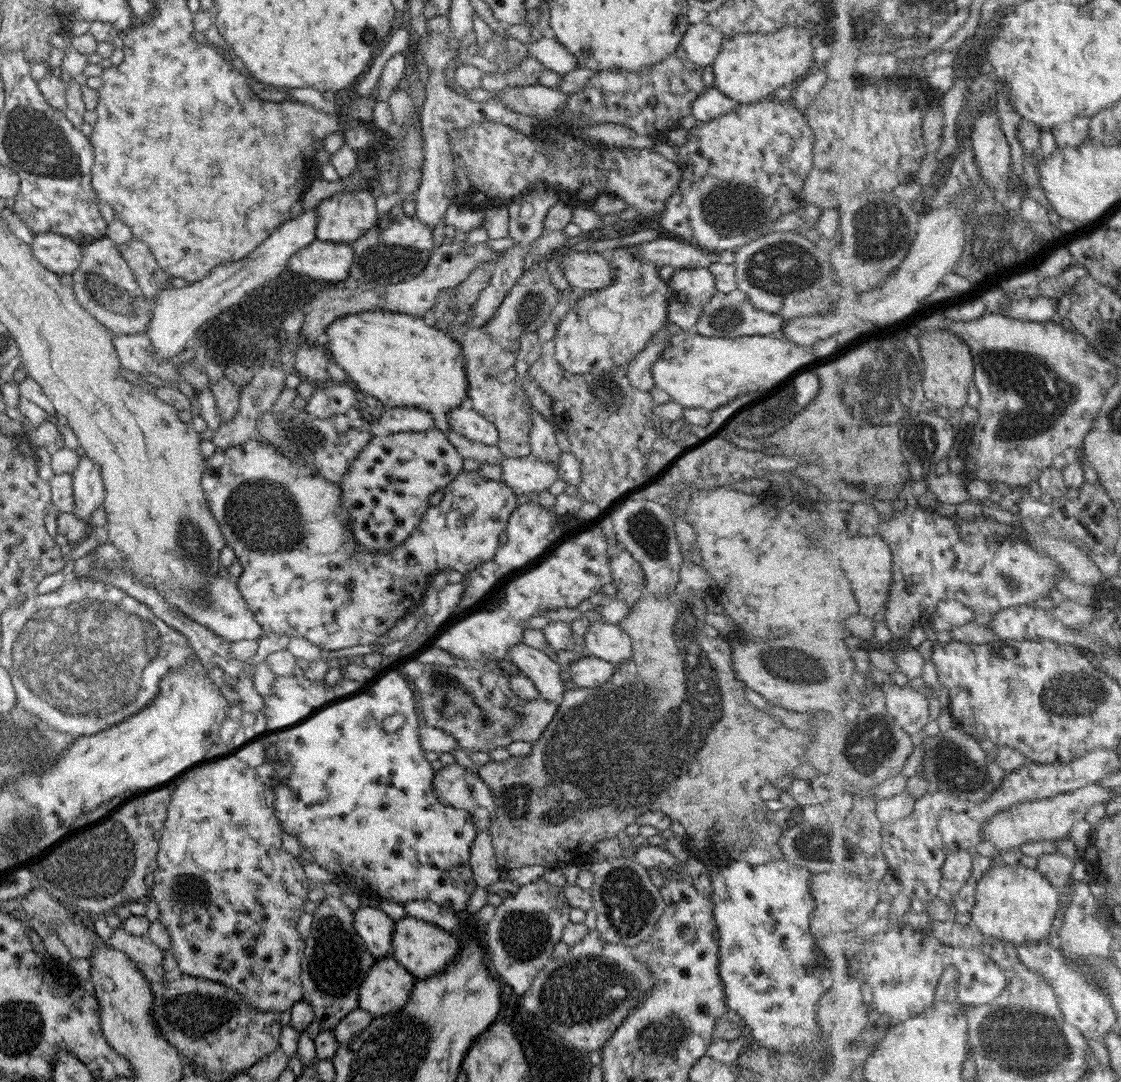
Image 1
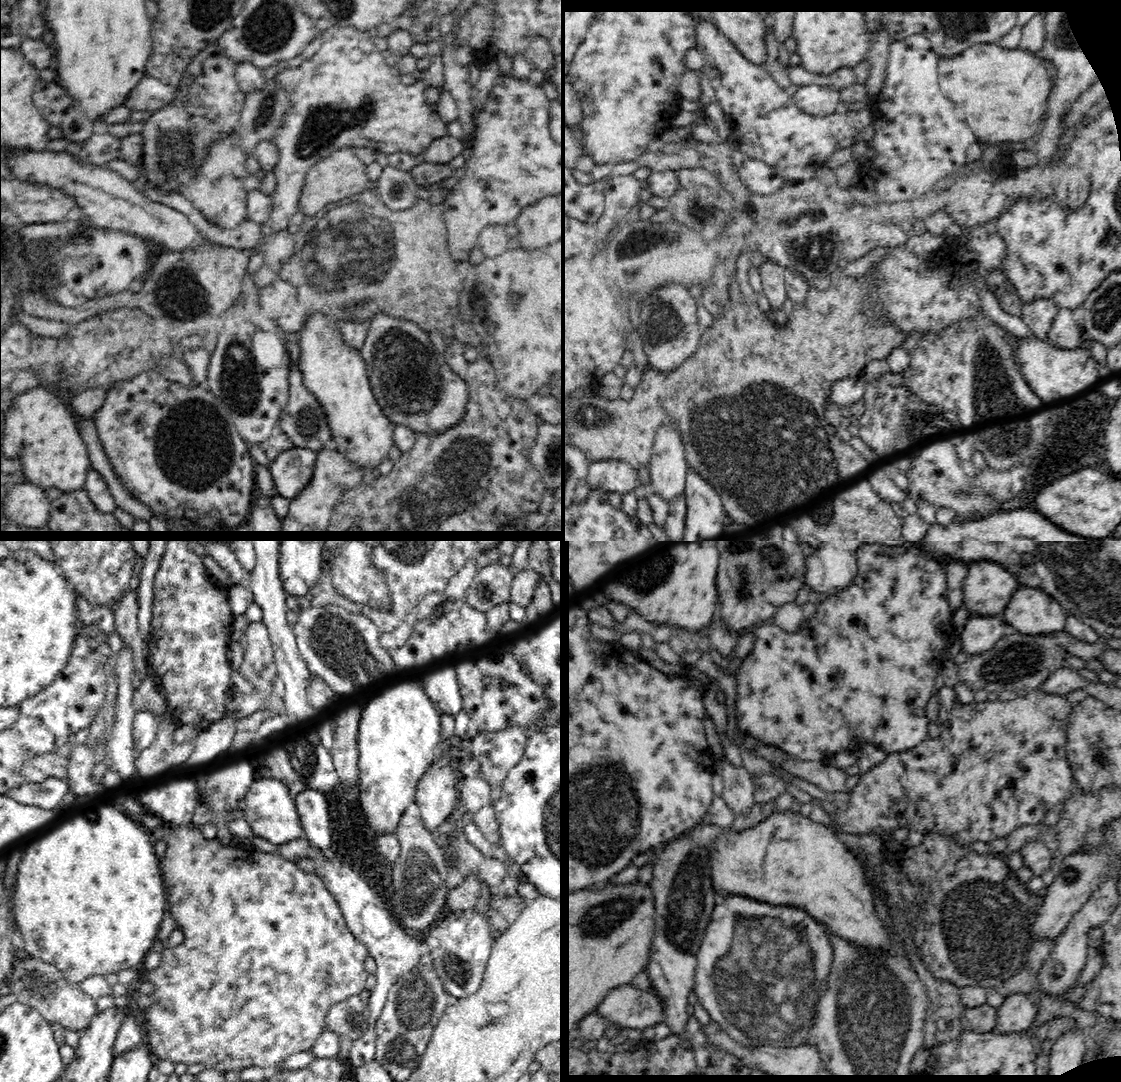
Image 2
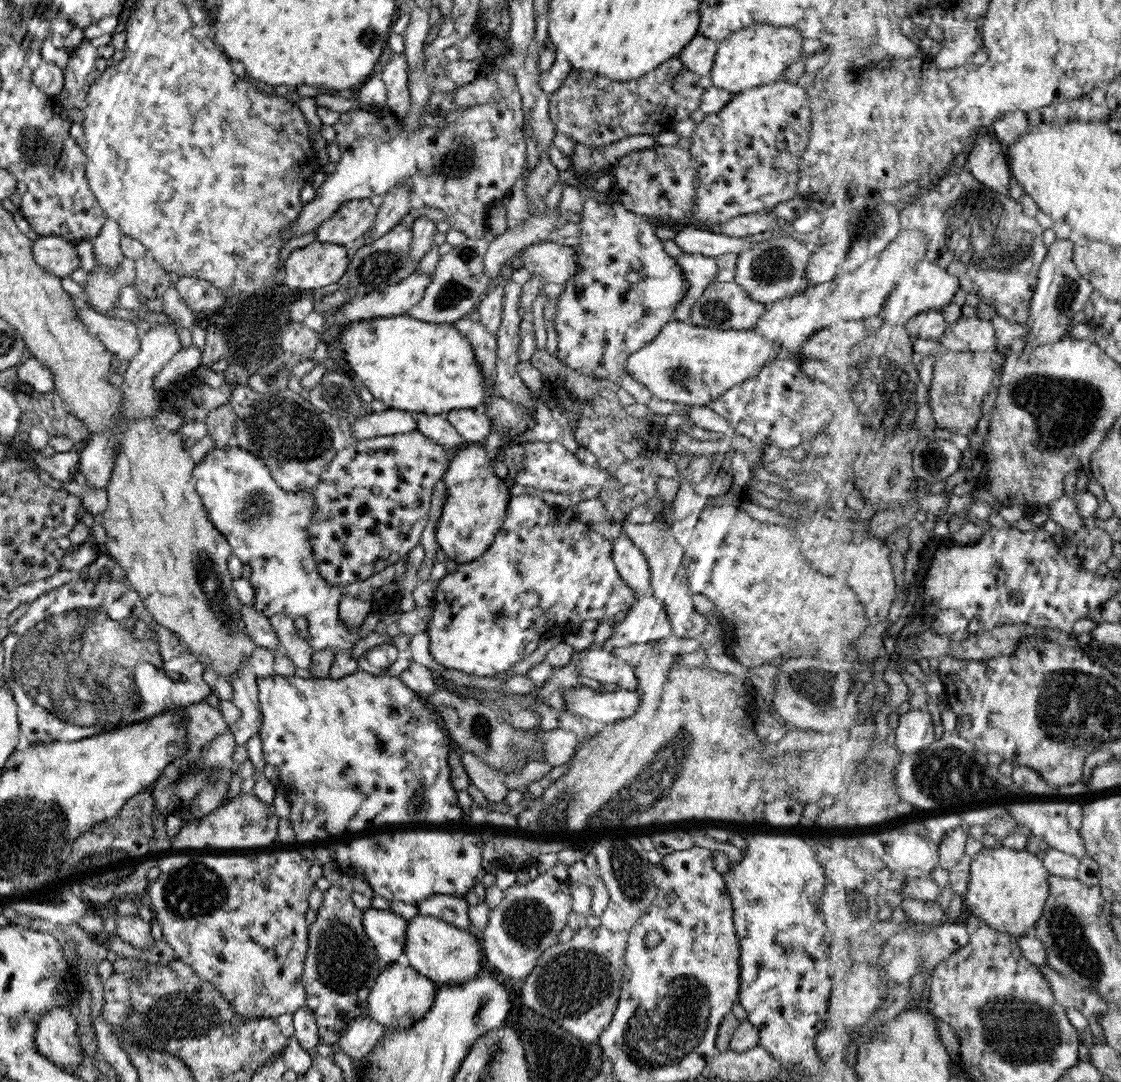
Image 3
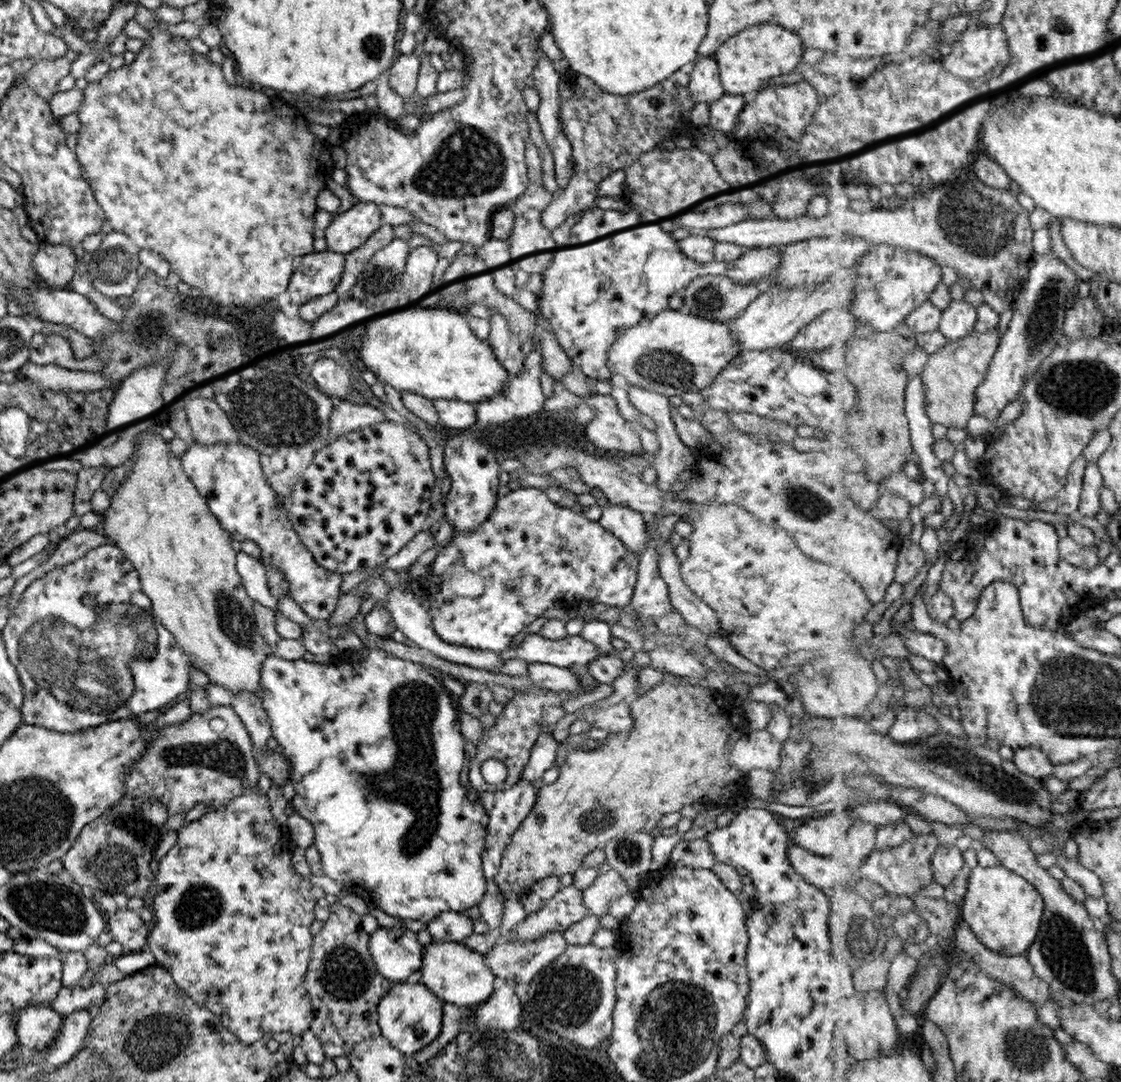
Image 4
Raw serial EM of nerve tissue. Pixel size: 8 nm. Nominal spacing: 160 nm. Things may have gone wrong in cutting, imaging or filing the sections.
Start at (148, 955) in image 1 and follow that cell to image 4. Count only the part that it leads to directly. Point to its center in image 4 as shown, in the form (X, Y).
(124, 927)

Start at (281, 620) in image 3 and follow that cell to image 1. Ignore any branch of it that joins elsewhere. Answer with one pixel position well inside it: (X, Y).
(235, 682)

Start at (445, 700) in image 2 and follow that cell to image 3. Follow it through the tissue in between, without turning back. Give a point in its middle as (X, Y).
(391, 422)

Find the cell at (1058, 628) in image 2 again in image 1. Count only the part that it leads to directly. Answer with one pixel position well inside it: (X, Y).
(386, 988)

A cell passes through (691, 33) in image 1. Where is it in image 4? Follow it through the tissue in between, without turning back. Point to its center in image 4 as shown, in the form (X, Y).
(704, 86)

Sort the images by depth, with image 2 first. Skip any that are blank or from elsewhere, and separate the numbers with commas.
2, 1, 3, 4

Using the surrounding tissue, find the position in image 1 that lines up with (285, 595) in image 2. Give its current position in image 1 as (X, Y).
(582, 265)

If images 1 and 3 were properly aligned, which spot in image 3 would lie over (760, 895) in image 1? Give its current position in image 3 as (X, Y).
(761, 879)

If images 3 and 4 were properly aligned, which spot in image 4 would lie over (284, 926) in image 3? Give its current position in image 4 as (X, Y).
(285, 938)

